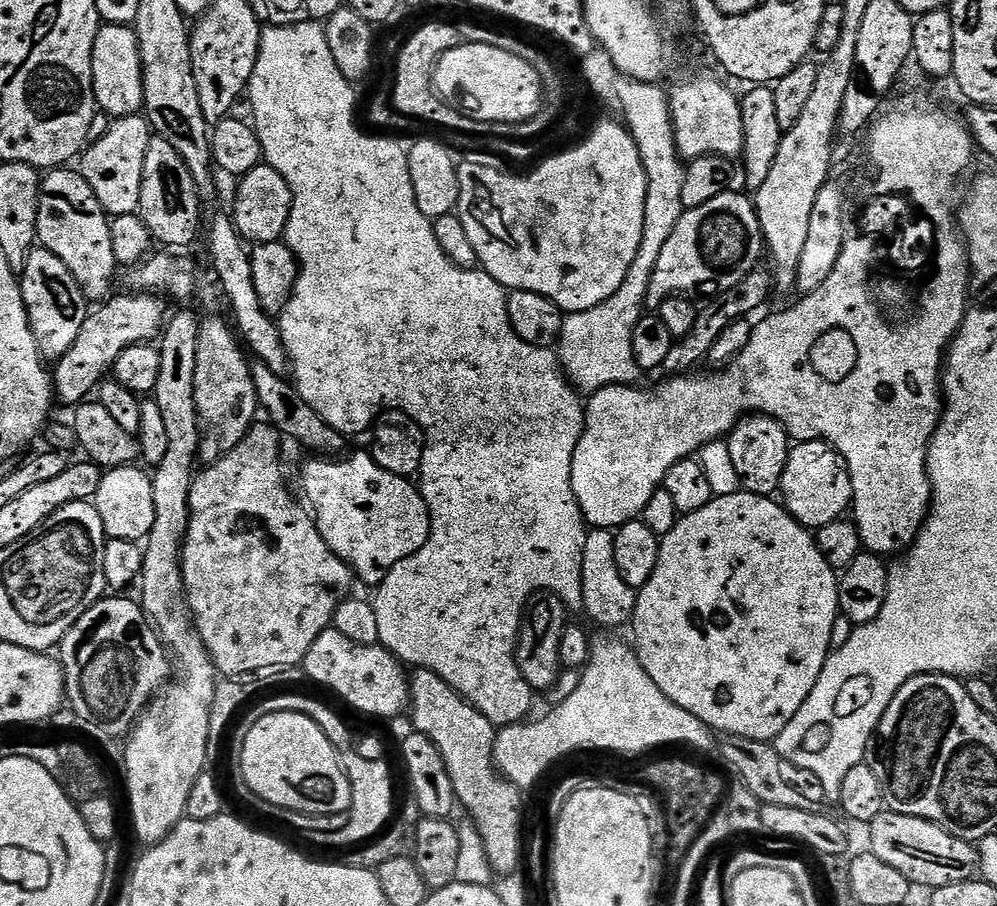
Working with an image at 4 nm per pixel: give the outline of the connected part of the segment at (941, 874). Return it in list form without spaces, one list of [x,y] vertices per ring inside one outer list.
[[[885,810],[880,812],[878,818],[874,818],[871,824],[867,825],[866,832],[868,832],[867,847],[870,851],[878,858],[882,858],[882,862],[886,862],[886,866],[894,866],[894,870],[898,870],[898,874],[907,878],[909,885],[921,884],[922,887],[928,888],[927,890],[935,890],[947,884],[962,884],[965,880],[973,879],[977,875],[980,863],[977,845],[971,840],[963,840],[942,830],[942,826],[929,820]]]

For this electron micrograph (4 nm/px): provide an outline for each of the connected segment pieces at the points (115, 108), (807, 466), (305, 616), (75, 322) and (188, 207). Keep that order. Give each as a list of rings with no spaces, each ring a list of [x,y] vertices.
[[[104,24],[94,38],[92,51],[92,89],[96,95],[96,107],[111,118],[135,116],[144,106],[144,79],[140,65],[140,43],[135,31],[123,24]]]
[[[822,440],[797,443],[789,451],[778,496],[803,528],[815,530],[839,520],[852,506],[852,479],[846,462]]]
[[[253,423],[251,430],[244,435],[242,443],[234,446],[234,450],[227,452],[216,463],[207,465],[203,469],[205,472],[197,471],[193,475],[188,494],[190,515],[180,557],[180,572],[184,576],[184,597],[188,599],[188,611],[192,613],[192,622],[206,646],[208,657],[212,659],[217,673],[224,678],[248,678],[251,677],[251,672],[264,672],[267,668],[292,668],[295,664],[296,667],[303,665],[310,646],[314,646],[314,642],[323,632],[329,631],[336,608],[340,605],[341,599],[351,593],[348,591],[351,590],[352,584],[354,585],[352,569],[346,562],[337,558],[334,550],[330,550],[330,546],[326,546],[309,509],[283,488],[284,472],[280,469],[280,443],[282,437],[271,424]]]
[[[39,246],[33,247],[28,253],[24,267],[19,269],[18,279],[30,330],[41,356],[48,362],[60,360],[62,354],[66,354],[66,350],[70,350],[70,346],[74,346],[78,339],[82,322],[86,322],[90,311],[89,301],[78,286],[74,274],[66,270],[66,262],[62,262],[58,254],[50,254],[50,250]]]
[[[153,135],[146,146],[146,162],[142,166],[142,194],[140,195],[139,215],[146,222],[153,241],[168,250],[188,250],[196,240],[196,231],[201,231],[200,207],[202,201],[182,162],[182,154],[170,146],[162,137]]]

